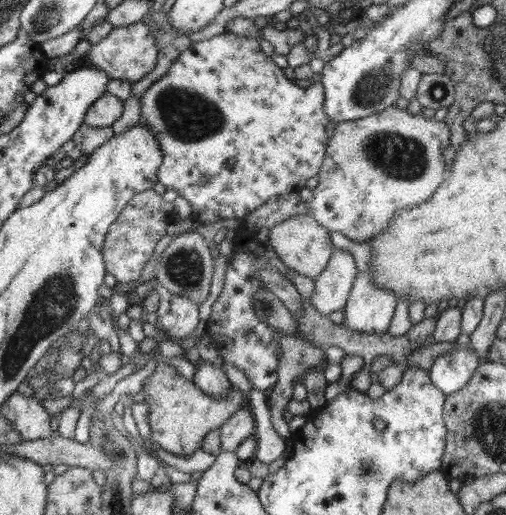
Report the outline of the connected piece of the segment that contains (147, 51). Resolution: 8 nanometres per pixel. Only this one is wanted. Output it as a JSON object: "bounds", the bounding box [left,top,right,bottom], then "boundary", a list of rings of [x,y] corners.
{"bounds":[90,21,158,83],"boundary":[[[143,21],[114,27],[112,32],[100,42],[91,46],[90,61],[93,68],[100,68],[109,79],[127,79],[134,83],[140,81],[157,64],[158,48],[154,33]]]}

